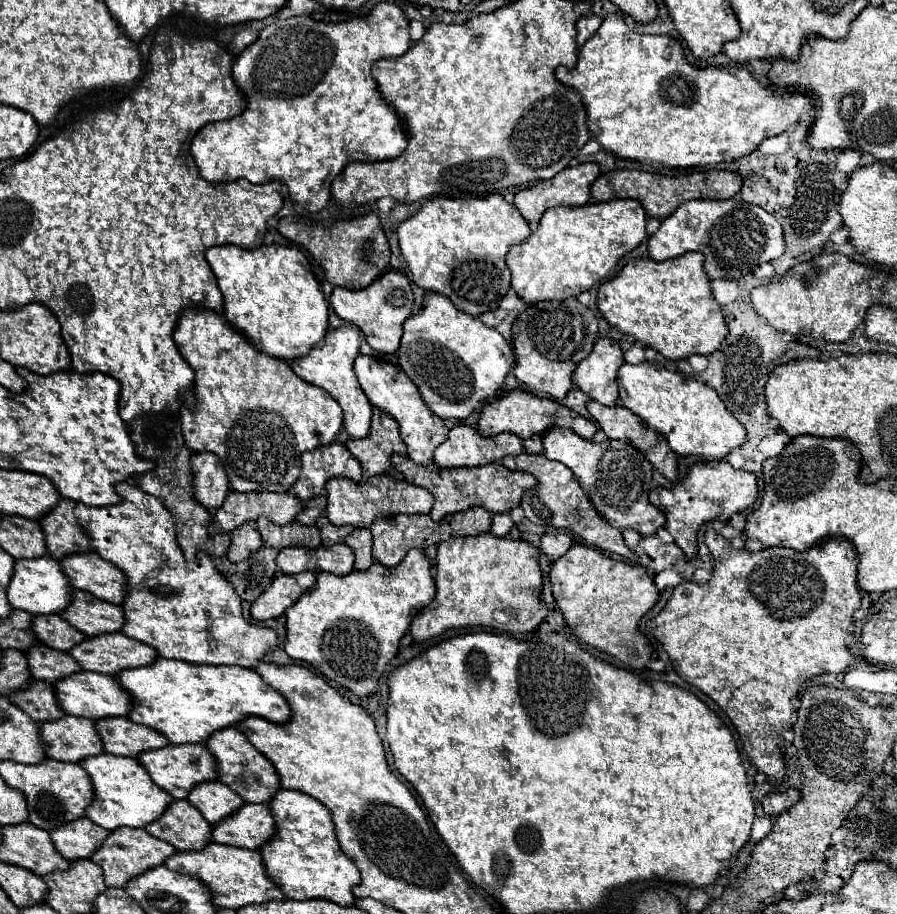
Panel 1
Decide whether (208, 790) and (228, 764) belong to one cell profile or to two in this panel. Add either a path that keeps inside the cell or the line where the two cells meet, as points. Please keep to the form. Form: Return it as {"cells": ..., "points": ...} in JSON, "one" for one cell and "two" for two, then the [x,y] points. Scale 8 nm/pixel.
{"cells":"two","points":[[216,780],[225,783],[239,797],[242,797],[244,802]]}

